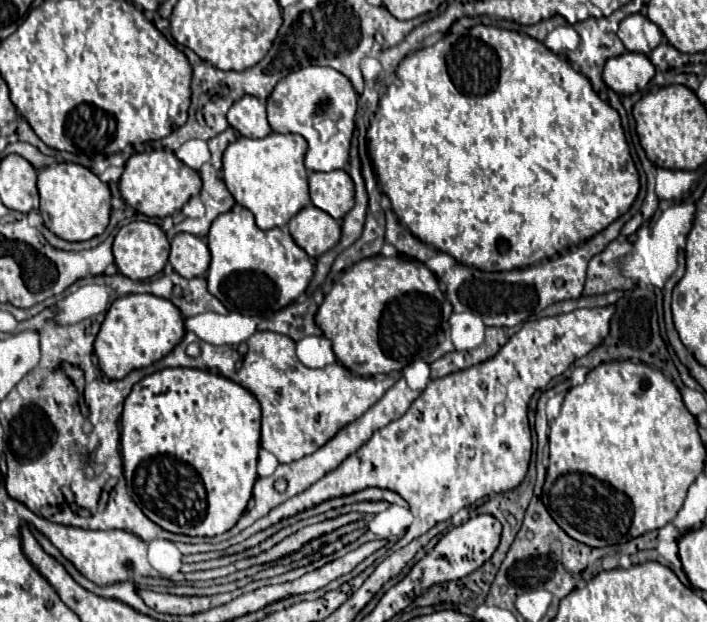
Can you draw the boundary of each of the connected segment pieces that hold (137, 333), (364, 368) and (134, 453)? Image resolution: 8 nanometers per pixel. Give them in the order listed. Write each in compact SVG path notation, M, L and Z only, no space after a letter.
M153 294L119 296L105 314L101 330L95 338L95 354L99 368L107 378L125 378L131 370L147 368L167 356L185 336L185 318L179 308L165 298Z
M371 256L355 262L341 274L339 282L333 284L331 292L319 306L315 320L323 330L323 336L331 340L337 362L341 362L347 370L357 372L359 376L375 376L401 372L413 360L427 358L439 342L439 336L447 336L447 320L451 312L453 310L439 288L437 276L423 262L407 256Z
M163 368L159 372L141 378L127 396L121 414L121 458L123 458L123 474L127 480L129 496L135 500L135 504L143 510L143 514L149 520L153 520L157 526L161 526L167 532L187 534L187 536L217 536L231 530L252 497L255 480L261 478L257 474L259 440L261 440L259 430L261 430L261 408L257 398L249 390L245 390L243 386L239 386L237 382L225 376L217 376L199 368Z

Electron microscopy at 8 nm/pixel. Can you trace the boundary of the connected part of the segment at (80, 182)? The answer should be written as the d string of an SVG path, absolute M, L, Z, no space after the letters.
M61 162L37 172L37 188L41 196L41 216L45 226L59 238L69 242L91 240L103 234L109 224L111 212L111 192L105 182L101 182L89 168L73 162Z

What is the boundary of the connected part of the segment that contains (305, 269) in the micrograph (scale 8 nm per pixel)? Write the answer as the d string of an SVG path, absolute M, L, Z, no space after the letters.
M241 206L213 220L207 244L211 250L211 266L207 270L209 292L217 296L229 312L269 318L295 302L313 278L313 264L307 252L293 242L287 228L261 230L253 214Z

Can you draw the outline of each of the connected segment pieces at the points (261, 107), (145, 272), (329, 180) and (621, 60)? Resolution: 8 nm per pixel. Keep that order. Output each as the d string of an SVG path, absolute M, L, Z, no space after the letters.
M241 96L227 112L229 124L247 138L265 138L271 134L267 120L266 103L261 104L255 96Z
M131 222L123 226L113 240L113 256L119 272L131 280L147 280L159 274L169 260L169 240L167 234L151 222Z
M345 170L311 172L309 190L313 204L335 220L341 220L355 204L355 184Z
M623 52L621 56L609 58L605 62L603 80L611 90L627 96L643 90L655 72L651 60L645 54Z

